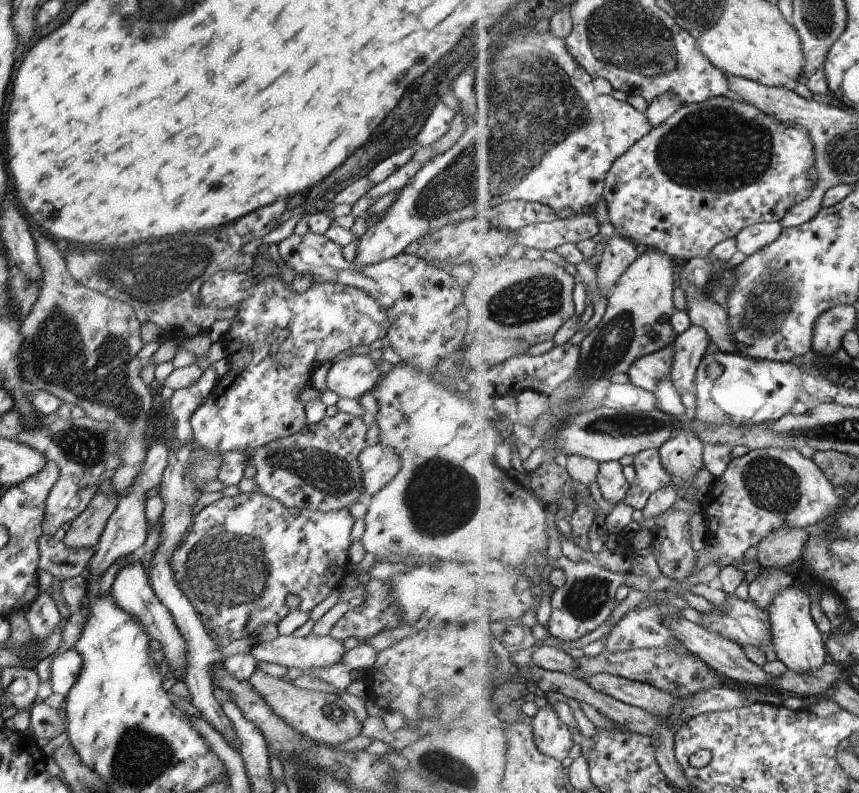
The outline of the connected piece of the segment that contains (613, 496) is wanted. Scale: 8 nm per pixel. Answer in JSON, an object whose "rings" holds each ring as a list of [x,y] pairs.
{"rings":[[[618,459],[600,463],[596,481],[603,498],[613,505],[623,502],[630,489],[630,483],[623,476],[623,464]]]}

